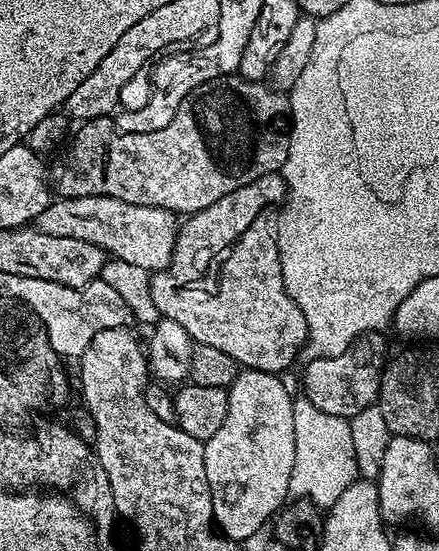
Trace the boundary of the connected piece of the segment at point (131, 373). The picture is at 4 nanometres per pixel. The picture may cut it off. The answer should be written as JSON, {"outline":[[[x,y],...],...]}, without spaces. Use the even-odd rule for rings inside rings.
{"outline":[[[127,327],[99,330],[80,355],[80,384],[86,410],[92,406],[100,406],[100,410],[116,410],[116,406],[140,410],[140,406],[146,406],[144,390],[150,382],[147,355],[130,331]]]}

